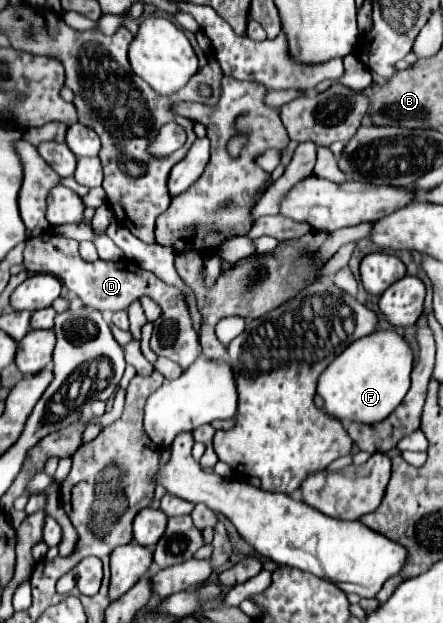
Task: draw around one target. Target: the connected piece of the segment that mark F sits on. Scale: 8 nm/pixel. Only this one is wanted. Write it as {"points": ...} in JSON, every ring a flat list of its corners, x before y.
{"points":[[373,331,373,335,365,335,351,343,319,377,317,393,325,399,325,411,341,421,361,421,361,423,377,423,385,419,405,397,409,391,409,375,413,369,413,349,397,331]]}

